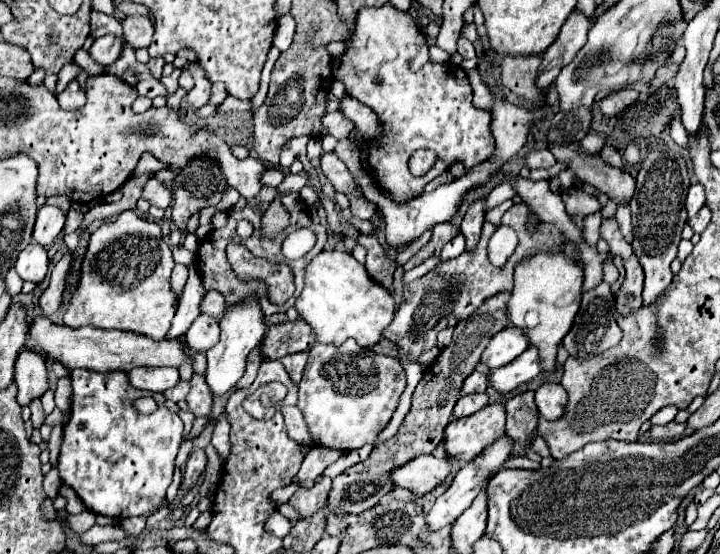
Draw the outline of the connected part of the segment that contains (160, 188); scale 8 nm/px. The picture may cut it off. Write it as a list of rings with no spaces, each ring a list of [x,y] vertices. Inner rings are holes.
[[[150,179],[146,185],[144,185],[144,189],[142,189],[142,197],[150,203],[150,205],[154,205],[154,207],[162,207],[162,209],[166,209],[168,205],[170,205],[170,199],[172,199],[172,193],[158,181],[158,179]]]

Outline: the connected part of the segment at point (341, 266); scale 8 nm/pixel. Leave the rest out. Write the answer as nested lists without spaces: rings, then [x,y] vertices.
[[[322,251],[306,267],[306,285],[296,301],[296,309],[316,333],[316,341],[340,345],[346,339],[356,339],[360,347],[372,347],[382,339],[384,329],[396,313],[394,297],[382,285],[376,285],[362,263],[348,251]]]

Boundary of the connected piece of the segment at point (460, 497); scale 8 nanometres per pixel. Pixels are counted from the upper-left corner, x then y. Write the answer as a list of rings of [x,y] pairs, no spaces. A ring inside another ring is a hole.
[[[502,435],[502,437],[498,437],[496,441],[492,441],[492,445],[488,445],[486,449],[482,449],[482,453],[478,453],[472,461],[468,461],[458,473],[456,473],[456,477],[454,477],[454,481],[452,481],[452,485],[436,499],[436,503],[434,503],[434,507],[432,507],[432,511],[428,513],[428,517],[426,517],[426,523],[428,523],[428,527],[432,529],[432,531],[436,531],[436,529],[442,529],[444,525],[452,525],[470,505],[472,505],[472,501],[476,499],[476,495],[482,491],[482,487],[484,487],[484,483],[490,479],[490,477],[494,477],[500,469],[502,469],[502,465],[504,465],[504,461],[510,457],[510,451],[512,451],[512,439],[508,439],[506,435]]]

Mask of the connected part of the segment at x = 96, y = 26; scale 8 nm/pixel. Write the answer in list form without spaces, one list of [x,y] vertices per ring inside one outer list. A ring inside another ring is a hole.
[[[92,11],[90,13],[90,29],[92,29],[92,37],[100,37],[100,35],[108,35],[112,33],[114,37],[122,39],[122,25],[118,19],[114,19],[112,15],[100,13],[100,11]]]

